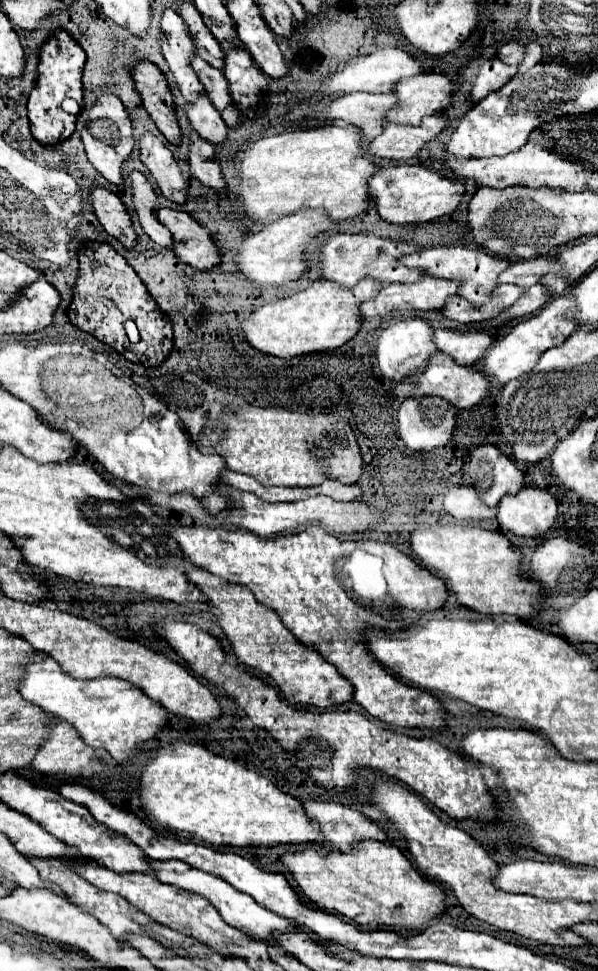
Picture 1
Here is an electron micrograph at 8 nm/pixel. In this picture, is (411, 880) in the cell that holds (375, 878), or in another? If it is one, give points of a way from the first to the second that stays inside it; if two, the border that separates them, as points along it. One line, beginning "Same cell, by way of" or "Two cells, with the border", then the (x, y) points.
Same cell, by way of (394, 886)

